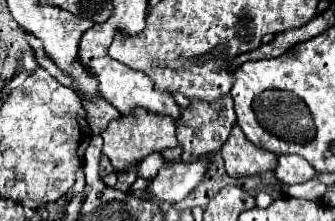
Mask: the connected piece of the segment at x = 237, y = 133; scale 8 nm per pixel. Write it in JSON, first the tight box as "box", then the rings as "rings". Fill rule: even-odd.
{"box":[221,124,275,176],"rings":[[[237,124],[233,126],[231,136],[221,148],[221,156],[225,160],[229,176],[263,174],[275,168],[275,156],[269,154],[267,150],[261,150],[251,140],[247,140],[247,136]]]}

